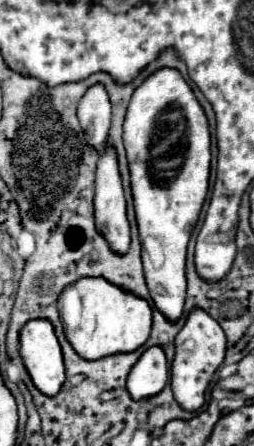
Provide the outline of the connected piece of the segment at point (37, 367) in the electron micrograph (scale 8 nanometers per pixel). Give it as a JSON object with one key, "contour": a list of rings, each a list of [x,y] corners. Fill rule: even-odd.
{"contour":[[[41,318],[27,322],[19,332],[19,354],[35,388],[55,396],[65,382],[65,368],[51,322]]]}

